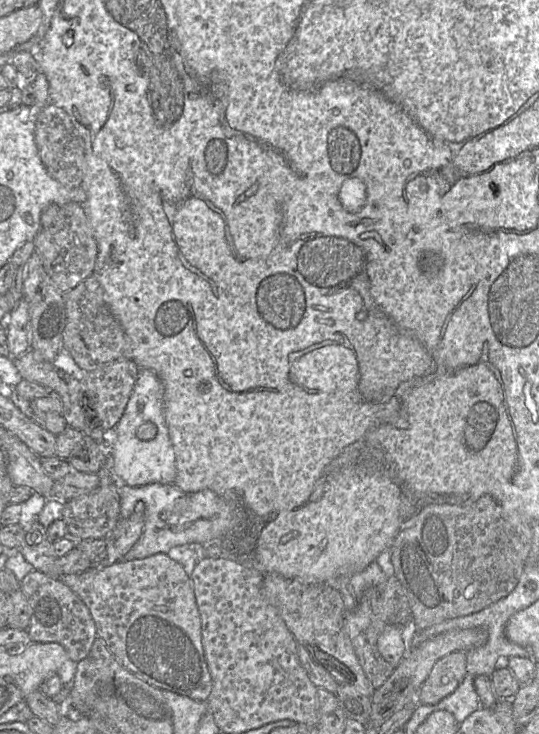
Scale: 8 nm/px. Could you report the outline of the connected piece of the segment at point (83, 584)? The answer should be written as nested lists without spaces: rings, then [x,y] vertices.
[[[39,521],[24,526],[23,540],[18,549],[35,570],[60,579],[79,596],[90,611],[98,637],[104,640],[109,651],[125,669],[160,691],[207,701],[212,690],[212,679],[202,644],[201,618],[191,578],[181,565],[165,554],[156,554],[143,559],[118,561],[110,566],[95,567],[76,574],[59,575],[56,570],[59,557],[48,538],[47,528]]]

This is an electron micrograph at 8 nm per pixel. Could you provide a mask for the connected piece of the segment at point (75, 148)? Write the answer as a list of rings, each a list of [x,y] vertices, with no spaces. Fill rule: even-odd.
[[[48,103],[37,116],[34,138],[47,172],[67,188],[80,187],[84,177],[85,141],[75,120],[62,108]]]

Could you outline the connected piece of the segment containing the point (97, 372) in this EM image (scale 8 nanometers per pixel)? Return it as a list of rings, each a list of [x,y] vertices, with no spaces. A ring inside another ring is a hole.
[[[119,359],[88,371],[80,380],[85,400],[86,421],[91,426],[99,426],[104,431],[114,428],[121,419],[133,387],[139,368],[131,359]],[[92,416],[92,418],[90,417]]]

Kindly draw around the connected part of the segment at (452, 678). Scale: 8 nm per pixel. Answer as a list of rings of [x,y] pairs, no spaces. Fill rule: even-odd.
[[[453,652],[441,658],[420,687],[418,704],[439,703],[458,688],[466,673],[466,652]]]

